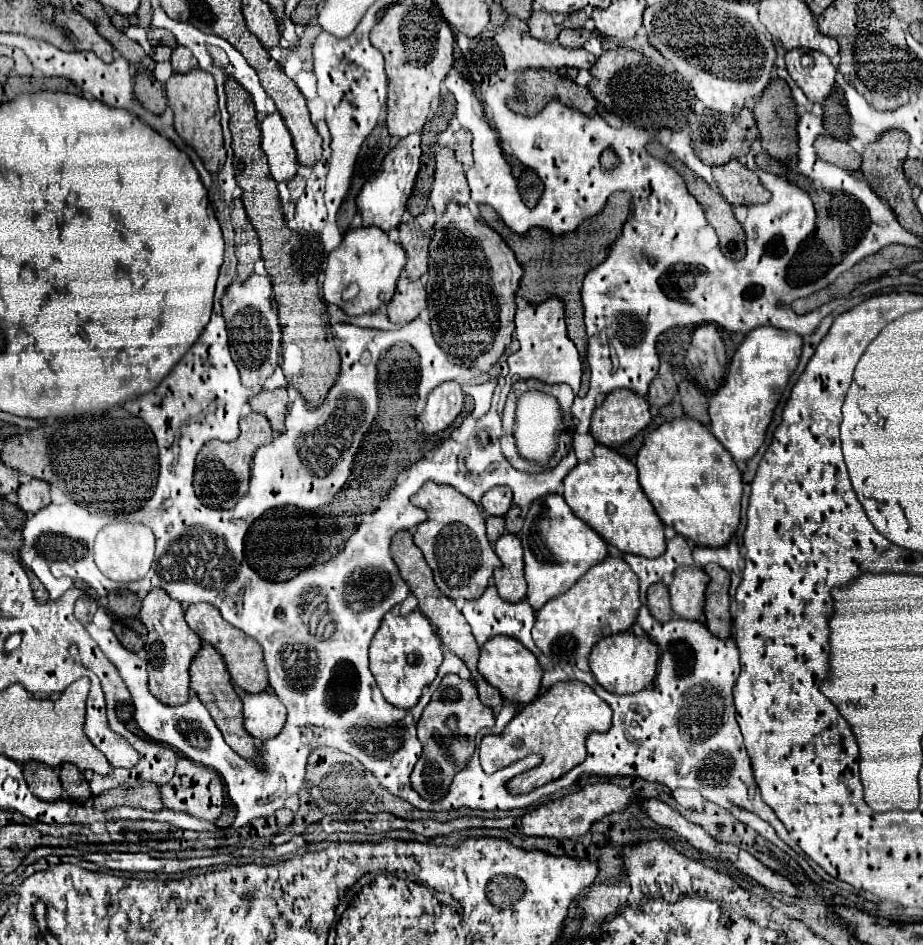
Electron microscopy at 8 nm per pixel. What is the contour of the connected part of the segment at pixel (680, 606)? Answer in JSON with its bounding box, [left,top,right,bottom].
[669,567,709,619]

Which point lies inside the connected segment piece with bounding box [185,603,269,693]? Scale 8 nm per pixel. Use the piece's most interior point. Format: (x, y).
(244, 659)

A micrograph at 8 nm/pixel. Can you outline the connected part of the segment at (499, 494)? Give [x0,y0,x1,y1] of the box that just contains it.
[481,487,511,515]

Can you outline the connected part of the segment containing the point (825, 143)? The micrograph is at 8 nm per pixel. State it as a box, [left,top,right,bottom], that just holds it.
[815,135,861,171]

